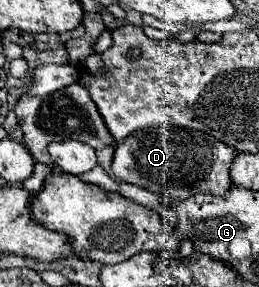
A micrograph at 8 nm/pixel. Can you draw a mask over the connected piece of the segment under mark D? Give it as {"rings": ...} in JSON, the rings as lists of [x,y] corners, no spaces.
{"rings":[[[161,126],[139,130],[131,134],[131,138],[117,142],[111,170],[121,182],[159,192],[173,200],[187,200],[195,194],[223,196],[233,186],[229,180],[229,166],[235,156],[237,152],[217,138],[205,136],[197,130]]]}

